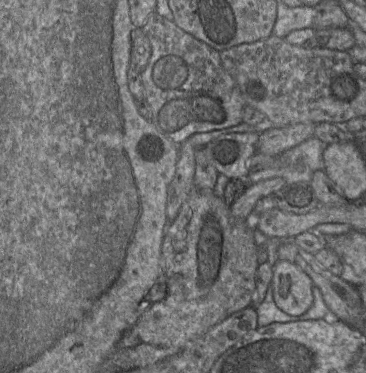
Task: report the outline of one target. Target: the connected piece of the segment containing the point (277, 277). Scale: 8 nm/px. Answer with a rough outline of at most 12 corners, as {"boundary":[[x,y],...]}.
{"boundary":[[277,261],[270,284],[276,306],[302,315],[313,304],[312,279]]}

